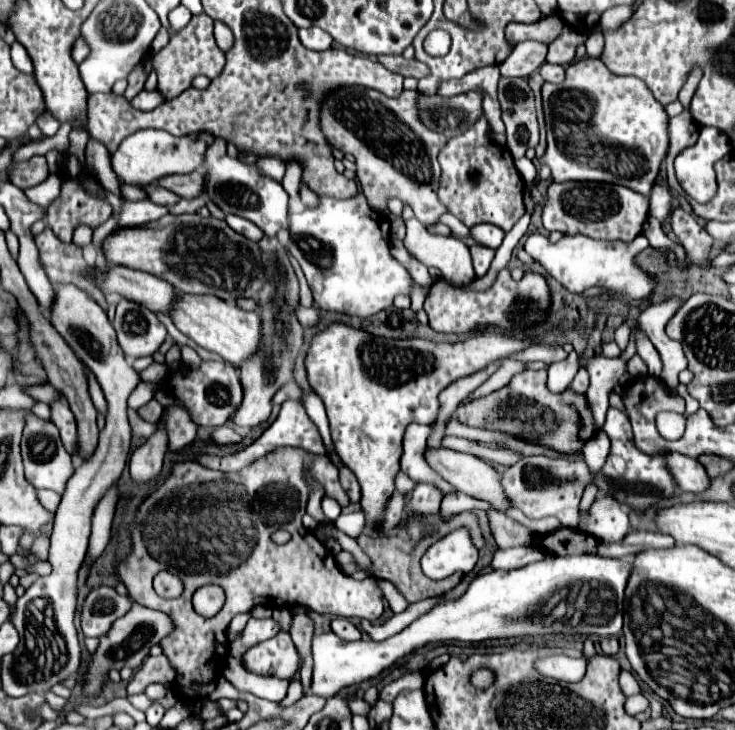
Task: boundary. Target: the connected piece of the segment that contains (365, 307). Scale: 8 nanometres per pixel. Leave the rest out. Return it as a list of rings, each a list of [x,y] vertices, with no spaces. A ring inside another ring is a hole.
[[[365,195],[351,199],[333,199],[319,197],[319,207],[305,209],[301,213],[291,213],[291,241],[287,245],[289,253],[299,261],[309,287],[313,289],[315,305],[333,313],[347,313],[357,317],[371,317],[393,305],[397,295],[411,295],[413,279],[409,279],[405,267],[391,257],[389,251],[389,225],[385,219],[375,221],[373,211],[369,209]]]

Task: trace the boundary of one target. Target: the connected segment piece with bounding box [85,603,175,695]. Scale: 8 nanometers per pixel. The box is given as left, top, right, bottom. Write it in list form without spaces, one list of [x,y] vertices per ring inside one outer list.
[[[135,603],[133,609],[127,615],[123,615],[121,619],[117,619],[113,623],[113,627],[109,629],[109,633],[101,637],[99,649],[93,653],[93,659],[91,659],[91,669],[87,673],[85,691],[89,695],[97,695],[101,689],[101,679],[111,667],[115,667],[115,669],[123,669],[125,665],[137,665],[139,667],[145,661],[145,657],[149,655],[149,649],[153,645],[157,645],[163,637],[167,637],[173,629],[175,629],[175,625],[173,625],[171,617],[167,617],[167,613],[147,609],[139,603]]]

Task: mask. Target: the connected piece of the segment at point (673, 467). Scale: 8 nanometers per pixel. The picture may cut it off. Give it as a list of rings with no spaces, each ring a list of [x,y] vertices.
[[[671,451],[671,453],[661,453],[665,459],[667,471],[671,471],[671,477],[675,479],[675,485],[681,491],[703,491],[709,487],[709,475],[705,473],[703,465],[697,459],[691,459],[683,453]]]

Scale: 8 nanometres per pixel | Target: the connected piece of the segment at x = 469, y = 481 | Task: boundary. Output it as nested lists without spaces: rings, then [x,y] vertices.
[[[439,447],[439,449],[425,449],[423,453],[427,465],[437,471],[445,481],[449,481],[455,489],[471,495],[471,497],[477,497],[477,499],[485,499],[489,503],[493,503],[499,511],[505,511],[509,509],[509,501],[507,501],[507,495],[503,493],[503,489],[499,489],[499,473],[483,459],[475,457],[475,455],[469,455],[469,453],[459,453],[459,451],[451,451],[451,449],[445,449],[445,447]]]

